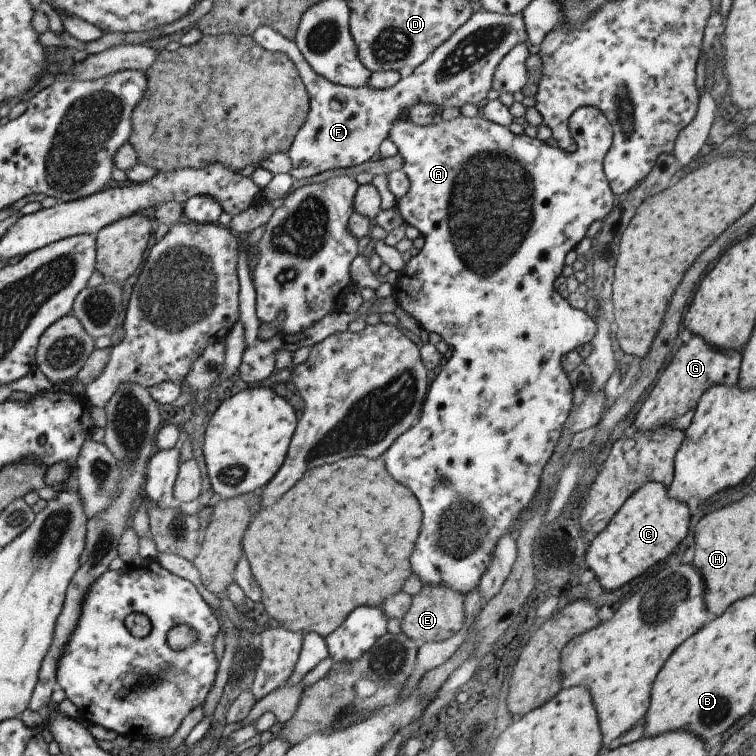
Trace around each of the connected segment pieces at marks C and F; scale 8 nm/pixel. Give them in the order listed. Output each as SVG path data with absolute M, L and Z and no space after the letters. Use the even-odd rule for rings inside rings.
M645 483L619 507L607 526L598 532L584 556L584 562L603 590L617 590L659 560L669 556L685 538L689 511L685 503L670 499L664 485Z
M479 9L477 12L472 12L470 19L466 20L465 24L457 28L446 41L443 41L431 54L428 54L428 57L409 74L403 76L393 86L375 90L367 86L346 87L325 80L309 68L293 40L285 38L267 25L259 25L249 36L266 51L283 53L295 67L306 88L308 109L300 129L295 133L287 150L291 163L291 170L288 174L297 180L321 174L325 170L345 170L345 168L353 168L357 164L374 160L378 154L377 147L381 144L381 140L388 135L391 125L403 110L409 109L415 103L432 105L436 107L435 110L439 111L445 107L459 109L463 104L475 105L477 102L481 102L487 96L487 92L492 89L492 74L501 57L505 56L505 53L515 45L525 43L528 38L520 12L512 15L500 15Z

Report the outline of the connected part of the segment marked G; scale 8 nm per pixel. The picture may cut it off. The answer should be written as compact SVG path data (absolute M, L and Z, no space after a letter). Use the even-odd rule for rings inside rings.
M691 335L688 342L677 350L667 368L659 374L647 396L641 400L632 424L641 432L667 426L684 431L691 422L697 401L710 386L736 386L740 360L740 351L716 349L700 336Z

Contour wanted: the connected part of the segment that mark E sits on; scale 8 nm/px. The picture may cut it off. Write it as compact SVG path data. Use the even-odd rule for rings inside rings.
M423 585L400 620L400 632L415 644L441 642L451 638L461 628L463 622L463 595L442 585Z

